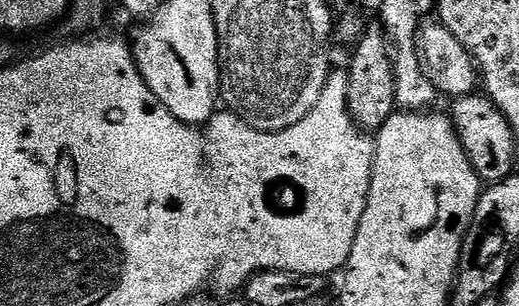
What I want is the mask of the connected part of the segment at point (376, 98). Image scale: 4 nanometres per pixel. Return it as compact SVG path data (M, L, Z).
M367 24L358 44L353 46L348 64L348 111L355 125L363 131L377 131L396 111L396 81L390 58L390 43L381 24Z

